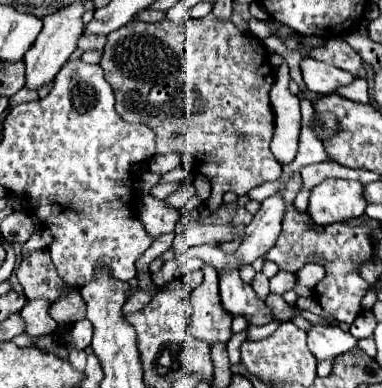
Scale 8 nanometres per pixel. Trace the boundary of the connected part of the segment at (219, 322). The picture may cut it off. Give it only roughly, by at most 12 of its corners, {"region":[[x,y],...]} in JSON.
{"region":[[211,266],[191,294],[189,332],[209,346],[231,338]]}

